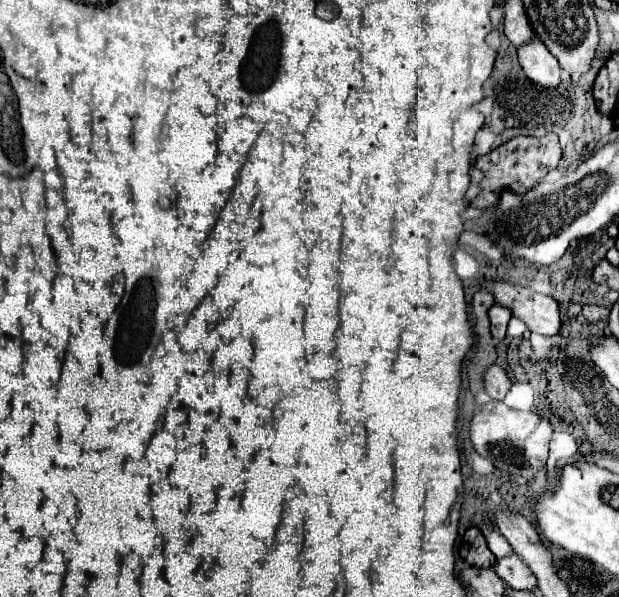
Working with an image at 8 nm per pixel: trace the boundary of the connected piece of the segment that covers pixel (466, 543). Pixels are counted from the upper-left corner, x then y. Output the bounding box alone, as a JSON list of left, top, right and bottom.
[460,527,496,567]

